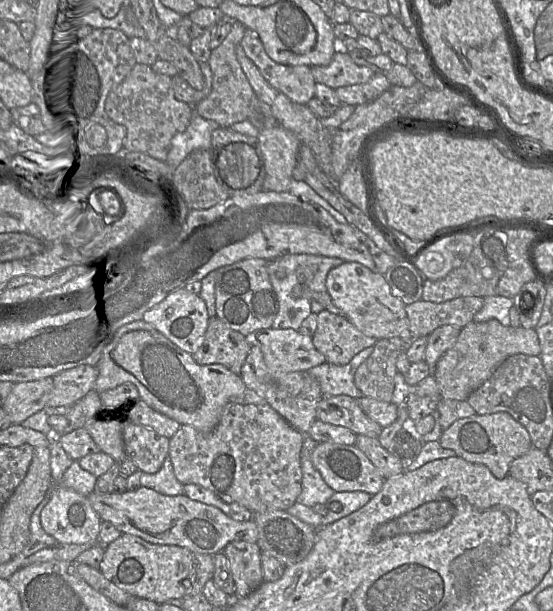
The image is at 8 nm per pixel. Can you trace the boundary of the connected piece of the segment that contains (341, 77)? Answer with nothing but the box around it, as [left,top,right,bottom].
[311,48,375,89]

